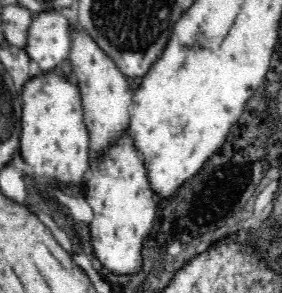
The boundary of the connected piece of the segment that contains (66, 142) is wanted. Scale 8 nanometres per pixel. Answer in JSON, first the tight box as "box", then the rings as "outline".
{"box":[19,70,90,187],"outline":[[[53,70],[34,76],[23,85],[22,93],[22,132],[19,153],[25,163],[33,169],[35,179],[43,181],[50,179],[66,185],[79,187],[84,181],[86,171],[90,168],[89,132],[84,122],[82,97],[77,85],[69,82],[61,71],[53,75]]]}

